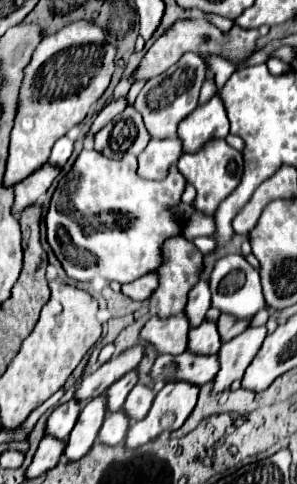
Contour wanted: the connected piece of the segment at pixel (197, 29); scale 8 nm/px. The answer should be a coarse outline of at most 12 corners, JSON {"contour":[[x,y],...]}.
{"contour":[[206,19],[176,21],[144,55],[138,79],[152,79],[194,51],[237,64],[268,33]]}

